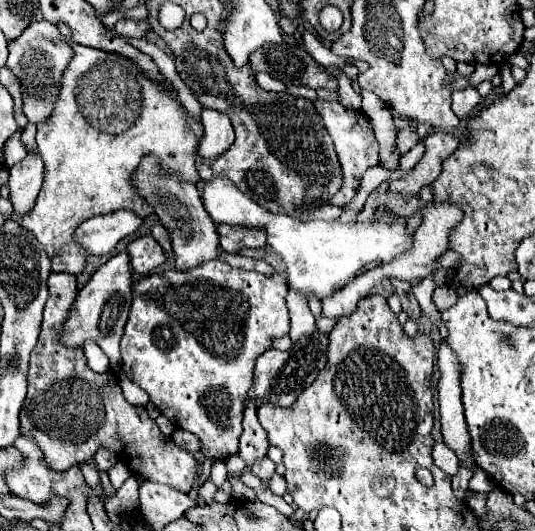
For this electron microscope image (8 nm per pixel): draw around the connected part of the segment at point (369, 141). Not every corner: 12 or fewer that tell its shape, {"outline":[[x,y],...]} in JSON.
{"outline":[[315,100],[345,174],[333,206],[353,200],[377,166],[371,120],[339,102]]}

